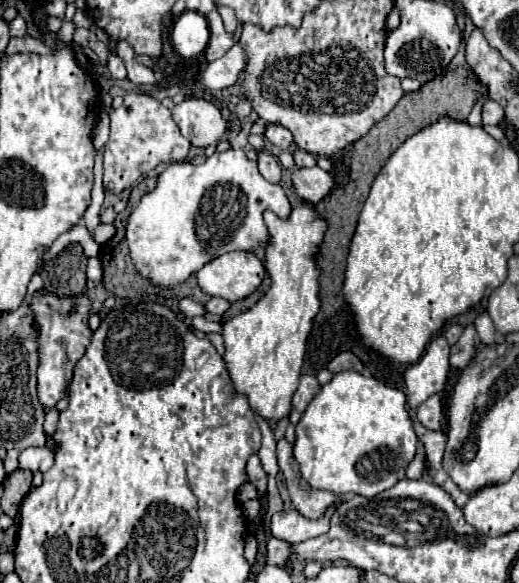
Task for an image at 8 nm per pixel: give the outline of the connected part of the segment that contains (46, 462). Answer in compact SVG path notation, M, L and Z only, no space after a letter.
M49 446L43 448L25 448L19 454L19 468L29 472L47 472L53 466L53 450Z

